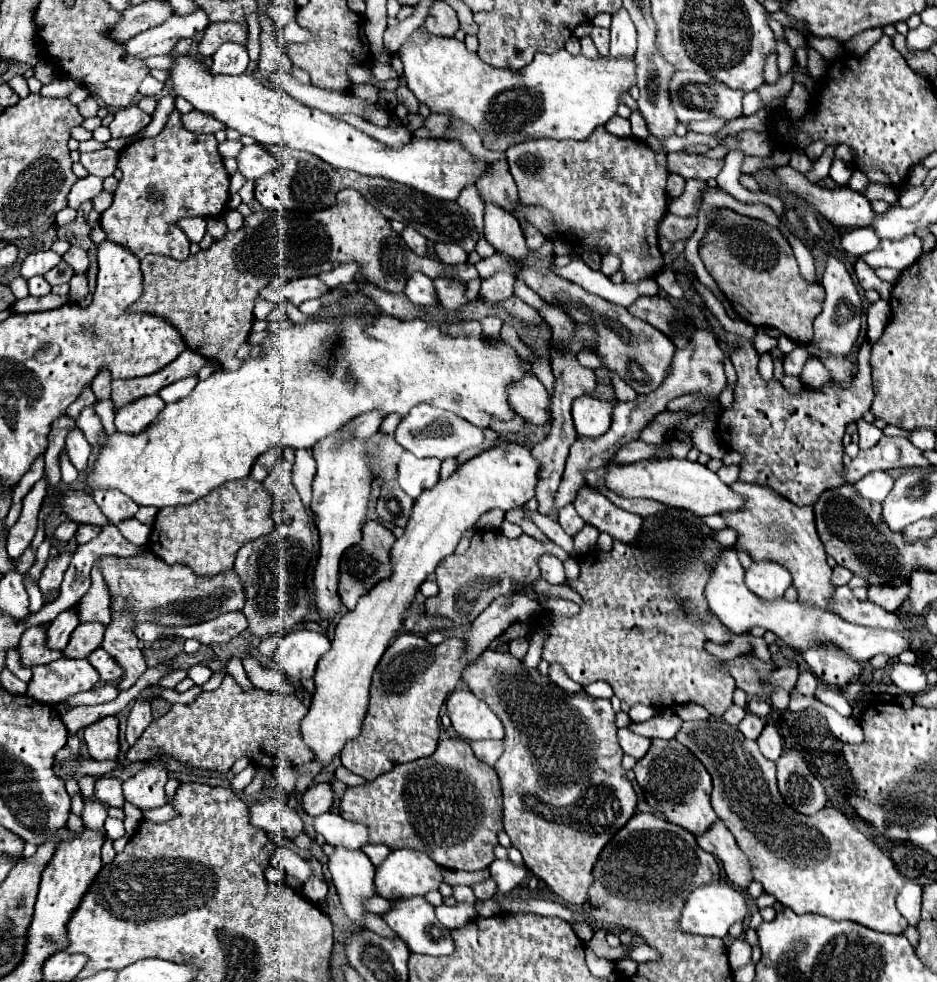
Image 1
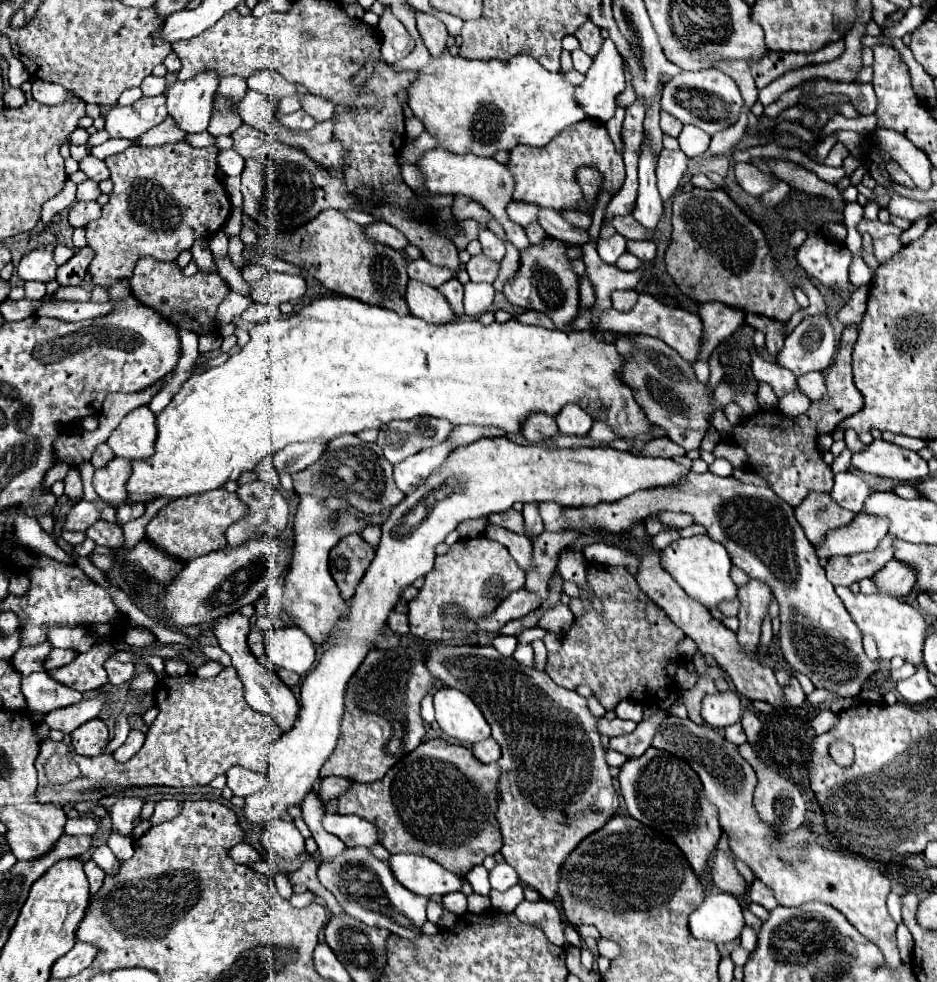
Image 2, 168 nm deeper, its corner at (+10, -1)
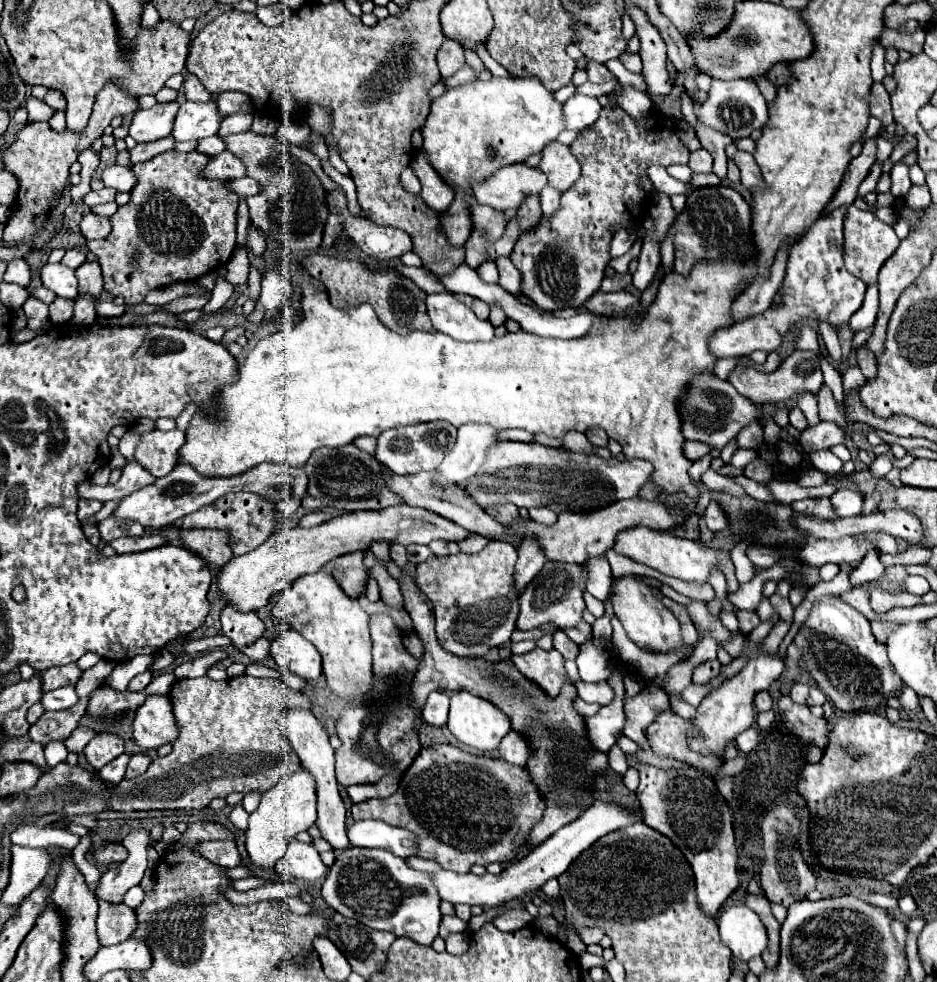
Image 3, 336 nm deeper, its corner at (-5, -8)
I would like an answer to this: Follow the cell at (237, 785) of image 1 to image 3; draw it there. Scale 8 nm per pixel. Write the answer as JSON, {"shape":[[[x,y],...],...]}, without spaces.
{"shape":[[[251,790],[251,792],[247,792],[245,798],[243,798],[243,808],[245,808],[247,812],[253,812],[253,810],[259,806],[259,802],[261,802],[261,792],[259,792],[259,790]]]}

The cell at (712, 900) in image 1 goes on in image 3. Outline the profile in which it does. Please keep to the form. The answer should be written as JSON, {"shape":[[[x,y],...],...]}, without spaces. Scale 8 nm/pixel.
{"shape":[[[745,904],[723,906],[717,916],[721,944],[739,960],[751,960],[767,948],[767,932],[759,916]]]}

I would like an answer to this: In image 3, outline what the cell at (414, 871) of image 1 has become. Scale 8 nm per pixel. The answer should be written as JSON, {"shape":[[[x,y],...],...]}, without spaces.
{"shape":[[[599,802],[599,804],[595,804],[595,808],[589,808],[587,812],[583,812],[583,816],[579,816],[579,820],[563,826],[547,842],[535,846],[521,862],[507,864],[503,874],[499,874],[499,876],[495,876],[495,874],[475,876],[471,872],[457,874],[457,872],[449,872],[449,870],[439,870],[439,872],[433,872],[433,884],[435,884],[441,900],[447,900],[451,904],[469,904],[469,906],[479,904],[483,908],[495,908],[495,906],[505,904],[507,900],[521,898],[533,890],[539,890],[549,878],[557,878],[559,874],[563,874],[569,868],[569,864],[583,850],[587,850],[593,842],[597,842],[601,836],[615,832],[619,828],[625,828],[627,824],[633,824],[637,820],[641,820],[639,810],[629,812],[627,808],[621,808],[613,802]]]}

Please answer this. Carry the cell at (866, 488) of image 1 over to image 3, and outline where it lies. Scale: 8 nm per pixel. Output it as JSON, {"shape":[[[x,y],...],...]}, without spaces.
{"shape":[[[841,488],[831,496],[831,504],[835,506],[835,512],[841,518],[859,516],[863,512],[863,500],[865,500],[865,496],[853,488]]]}

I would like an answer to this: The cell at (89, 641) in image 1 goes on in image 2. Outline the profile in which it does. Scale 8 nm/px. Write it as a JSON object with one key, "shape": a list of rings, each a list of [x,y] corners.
{"shape":[[[52,649],[50,655],[44,659],[44,669],[52,671],[56,667],[64,667],[68,663],[72,663],[78,657],[78,653],[74,653],[72,649]]]}

